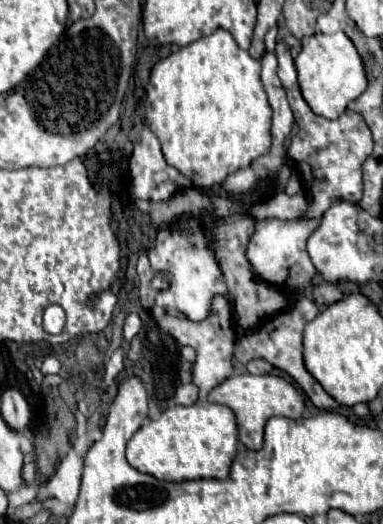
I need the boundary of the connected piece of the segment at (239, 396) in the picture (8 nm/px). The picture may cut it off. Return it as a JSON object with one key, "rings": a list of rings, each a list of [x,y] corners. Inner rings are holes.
{"rings":[[[273,373],[233,375],[209,393],[209,401],[219,403],[219,405],[227,405],[235,413],[237,427],[239,427],[239,441],[247,449],[255,449],[255,451],[263,447],[263,427],[265,427],[269,417],[287,415],[289,419],[299,419],[303,415],[303,409],[305,409],[303,395],[287,379],[273,375]],[[297,403],[299,403],[299,411],[297,411]]]}

